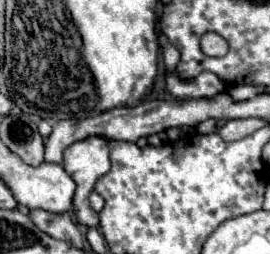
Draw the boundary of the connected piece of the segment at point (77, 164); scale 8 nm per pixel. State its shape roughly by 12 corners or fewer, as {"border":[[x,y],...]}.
{"border":[[90,137],[64,151],[62,167],[76,183],[72,211],[99,224],[88,205],[98,177],[110,169],[106,139]]}

